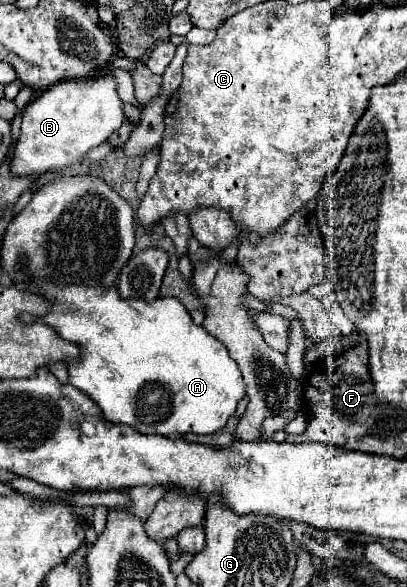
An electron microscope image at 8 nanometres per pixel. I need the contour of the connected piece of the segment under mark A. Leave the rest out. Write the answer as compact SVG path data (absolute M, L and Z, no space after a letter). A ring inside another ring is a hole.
M41 282L27 284L31 290L39 290L53 300L53 310L45 316L43 322L53 326L61 338L77 342L81 346L81 360L69 364L69 382L91 396L101 408L103 416L109 422L125 424L135 428L141 434L161 434L161 436L183 436L183 434L213 434L221 430L229 416L235 414L237 402L245 396L245 382L237 364L229 358L225 344L219 338L209 334L203 326L197 326L187 312L187 308L177 298L157 298L155 302L145 300L125 300L117 294L115 288L107 292L103 288L85 288L85 286L51 286ZM159 382L173 392L173 410L171 414L153 424L143 424L137 420L137 398L143 386Z

